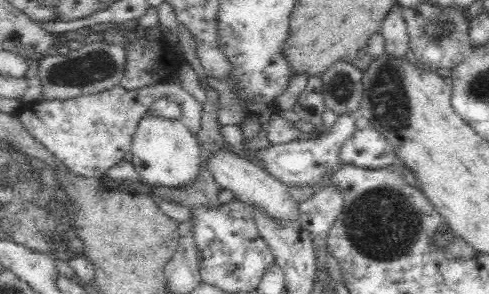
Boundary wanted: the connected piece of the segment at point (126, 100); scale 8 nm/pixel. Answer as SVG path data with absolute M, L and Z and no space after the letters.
M164 81L138 89L126 89L120 84L104 91L77 96L69 100L51 100L36 107L21 100L17 116L27 122L35 110L40 117L33 124L25 124L47 148L61 160L71 172L81 176L104 176L106 171L118 164L130 152L137 125L147 110L157 100L167 99L177 104L182 111L184 125L195 135L201 128L202 105L188 94L180 84Z

